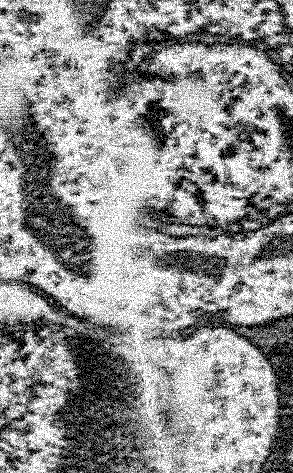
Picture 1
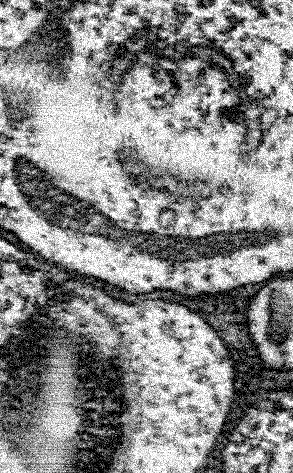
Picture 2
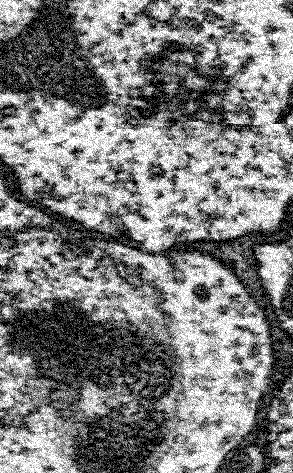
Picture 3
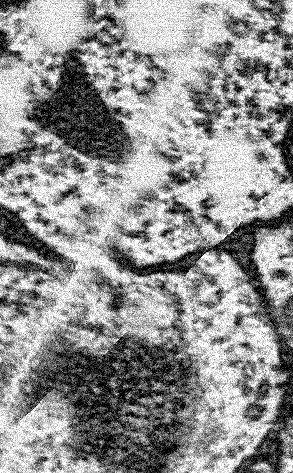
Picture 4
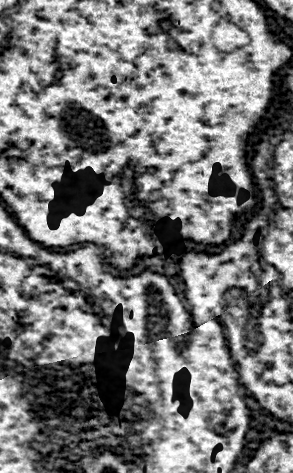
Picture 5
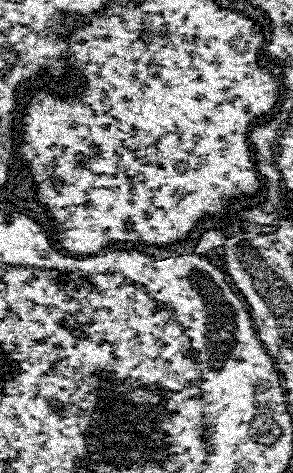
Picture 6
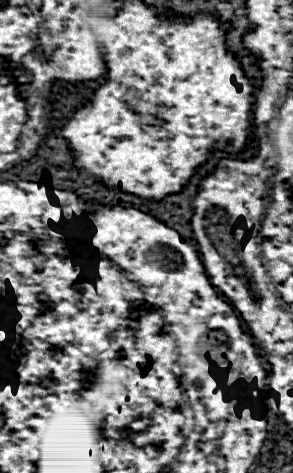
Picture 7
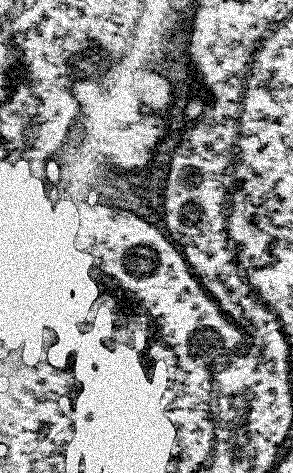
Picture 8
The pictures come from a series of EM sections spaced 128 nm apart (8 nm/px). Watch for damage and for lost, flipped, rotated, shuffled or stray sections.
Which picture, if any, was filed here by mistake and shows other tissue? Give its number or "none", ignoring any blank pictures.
none

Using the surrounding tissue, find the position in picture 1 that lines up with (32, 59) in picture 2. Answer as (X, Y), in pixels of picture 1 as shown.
(72, 110)

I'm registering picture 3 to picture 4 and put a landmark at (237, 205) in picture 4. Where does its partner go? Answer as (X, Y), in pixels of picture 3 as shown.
(252, 173)

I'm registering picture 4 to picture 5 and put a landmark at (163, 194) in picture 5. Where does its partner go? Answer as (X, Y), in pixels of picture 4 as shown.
(185, 177)

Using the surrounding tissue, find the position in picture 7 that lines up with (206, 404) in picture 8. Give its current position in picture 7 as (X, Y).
(180, 416)

